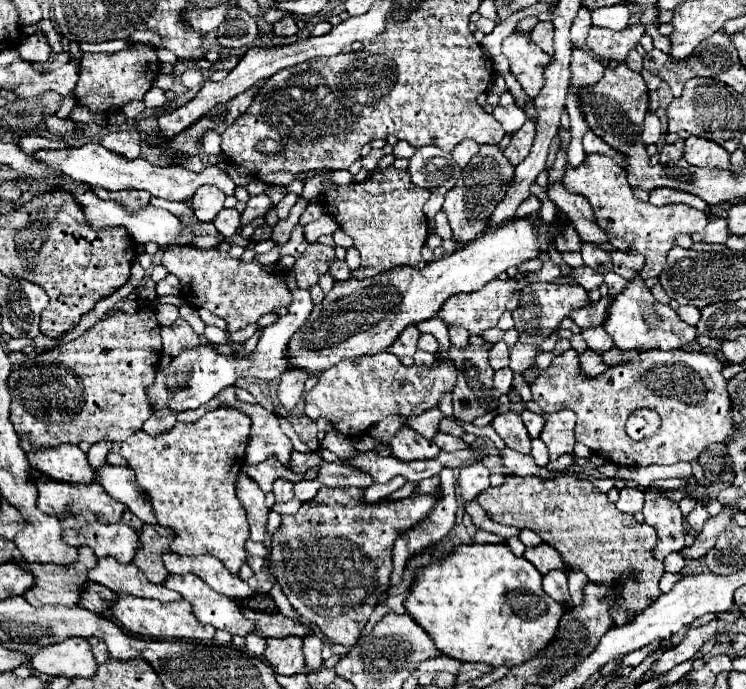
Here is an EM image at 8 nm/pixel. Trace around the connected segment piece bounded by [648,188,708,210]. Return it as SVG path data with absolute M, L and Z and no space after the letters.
M656 188L654 192L650 192L650 198L648 198L650 204L654 206L666 206L666 204L688 204L696 210L706 210L708 204L702 202L698 196L694 194L688 194L688 192L678 192L678 190L672 190L672 188Z

